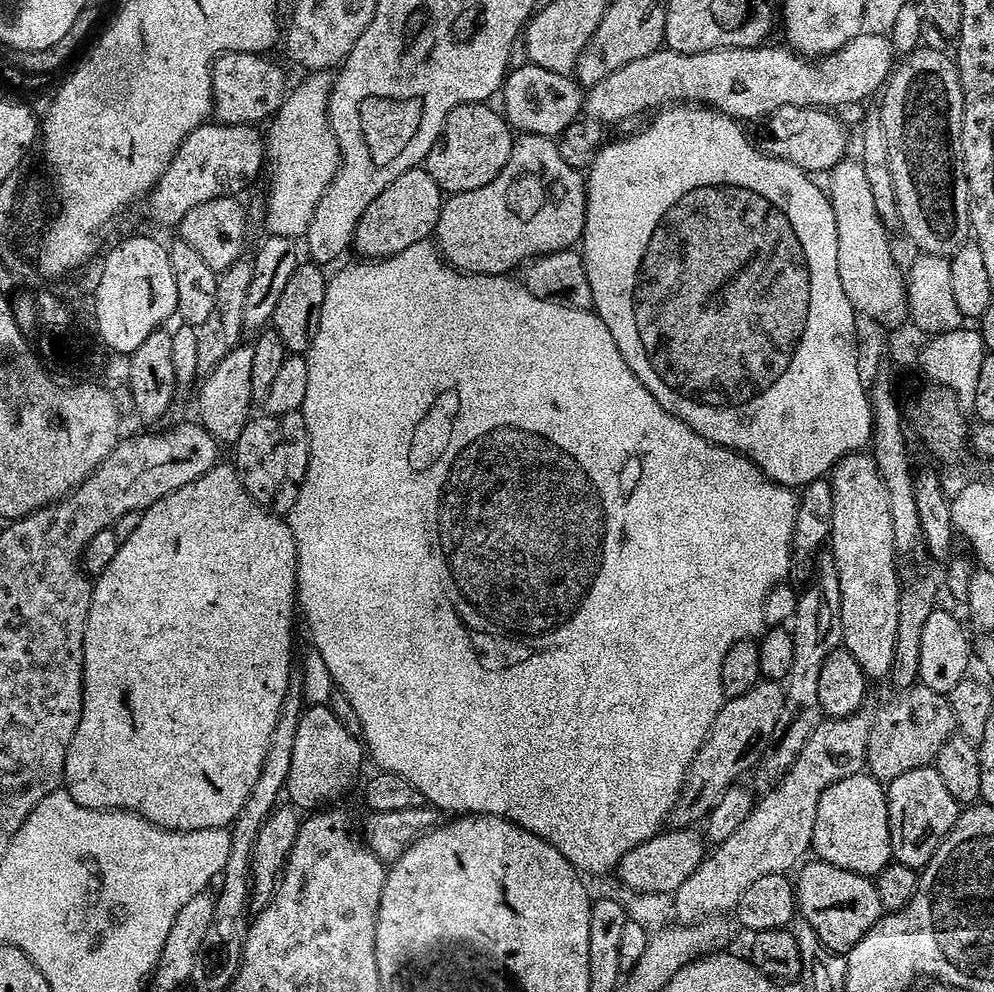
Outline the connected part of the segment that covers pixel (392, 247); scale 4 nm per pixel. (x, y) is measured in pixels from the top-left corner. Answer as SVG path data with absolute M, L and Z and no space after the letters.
M423 167L412 168L370 202L370 210L366 210L356 228L354 248L362 252L363 257L384 260L397 256L402 250L410 250L410 246L418 246L424 240L432 240L445 199L445 193L429 172Z

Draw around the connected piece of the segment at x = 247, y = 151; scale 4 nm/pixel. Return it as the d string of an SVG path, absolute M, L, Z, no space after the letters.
M205 122L194 129L150 193L153 218L160 224L178 226L194 206L202 206L202 202L217 200L219 196L235 197L240 194L236 192L254 183L266 168L266 140L260 137L260 130L250 124L219 122Z

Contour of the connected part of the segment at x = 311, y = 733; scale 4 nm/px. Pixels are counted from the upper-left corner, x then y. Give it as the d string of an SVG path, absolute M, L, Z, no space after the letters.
M312 706L304 712L298 726L294 758L286 787L286 796L300 810L319 810L331 805L356 780L366 760L366 748L326 706Z

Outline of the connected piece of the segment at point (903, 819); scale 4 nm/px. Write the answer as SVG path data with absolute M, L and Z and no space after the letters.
M934 766L912 769L902 774L887 785L886 791L893 857L910 868L928 868L960 821L961 801L956 800L950 790L946 790L946 782L942 782Z

